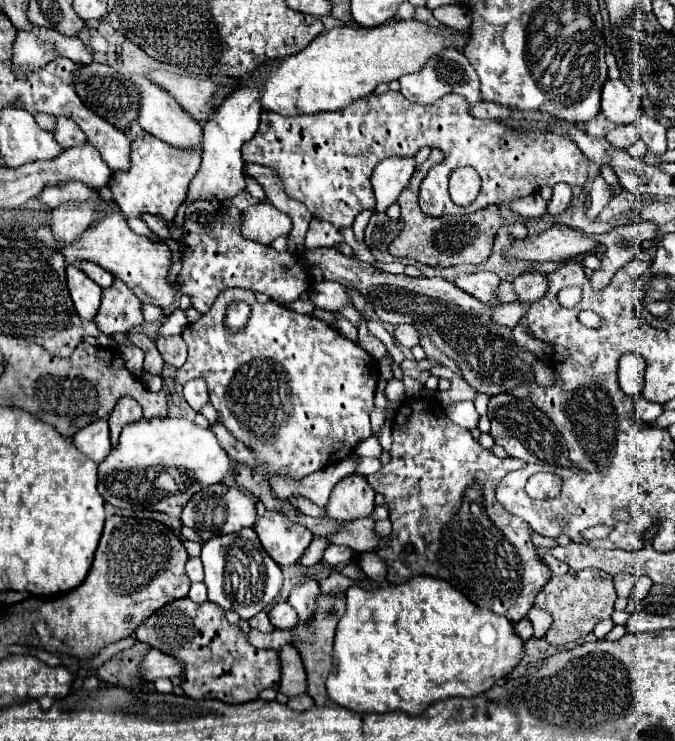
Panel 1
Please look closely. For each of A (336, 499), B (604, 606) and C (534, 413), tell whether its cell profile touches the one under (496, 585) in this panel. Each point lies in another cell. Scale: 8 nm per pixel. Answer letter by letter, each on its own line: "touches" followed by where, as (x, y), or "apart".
A: touches (369, 484)
B: touches (541, 589)
C: touches (518, 458)

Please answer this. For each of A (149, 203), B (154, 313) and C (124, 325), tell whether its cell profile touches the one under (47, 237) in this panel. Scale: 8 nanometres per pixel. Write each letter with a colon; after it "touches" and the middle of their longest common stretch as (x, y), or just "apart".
A: touches (122, 214)
B: touches (153, 304)
C: touches (130, 289)

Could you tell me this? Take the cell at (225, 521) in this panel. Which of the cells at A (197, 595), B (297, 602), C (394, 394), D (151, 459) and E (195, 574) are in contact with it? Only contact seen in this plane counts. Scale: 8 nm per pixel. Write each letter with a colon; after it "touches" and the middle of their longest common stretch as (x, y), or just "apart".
A: apart
B: apart
C: apart
D: touches (197, 492)
E: apart

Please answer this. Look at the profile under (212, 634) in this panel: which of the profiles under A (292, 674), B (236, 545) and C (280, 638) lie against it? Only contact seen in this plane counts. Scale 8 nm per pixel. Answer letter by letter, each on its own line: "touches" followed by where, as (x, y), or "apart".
A: touches (280, 670)
B: touches (216, 604)
C: touches (260, 648)

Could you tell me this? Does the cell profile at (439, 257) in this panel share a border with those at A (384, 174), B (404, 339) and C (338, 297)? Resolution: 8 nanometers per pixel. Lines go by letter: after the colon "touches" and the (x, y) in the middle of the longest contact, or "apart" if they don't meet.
A: touches (407, 184)
B: apart
C: apart

